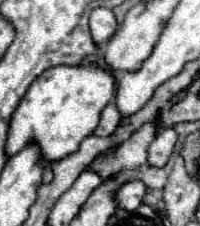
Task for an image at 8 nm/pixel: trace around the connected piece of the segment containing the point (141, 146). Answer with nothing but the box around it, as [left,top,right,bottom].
[86,123,156,179]

